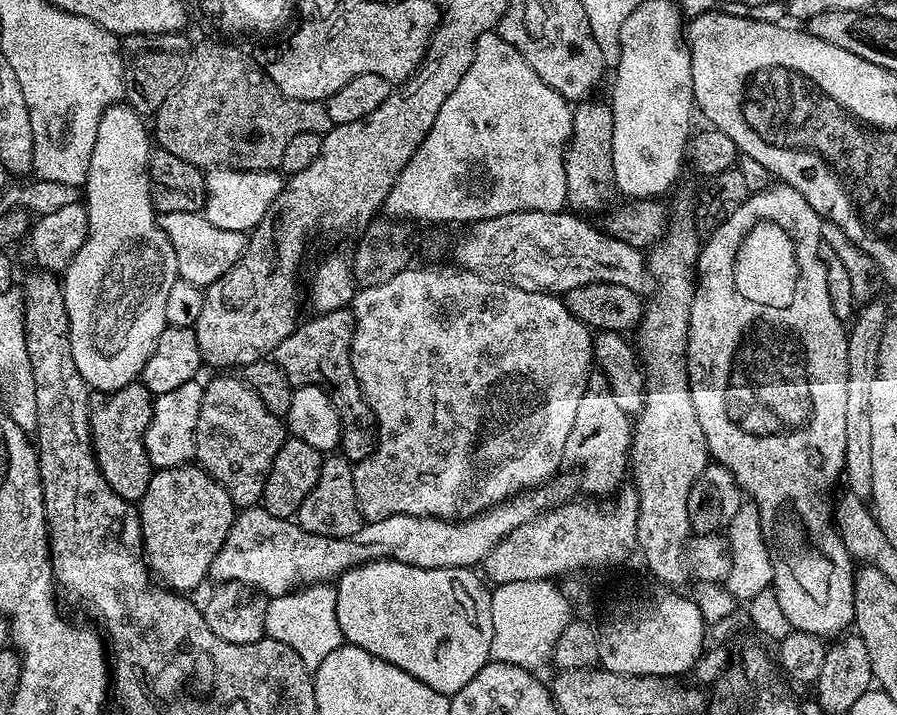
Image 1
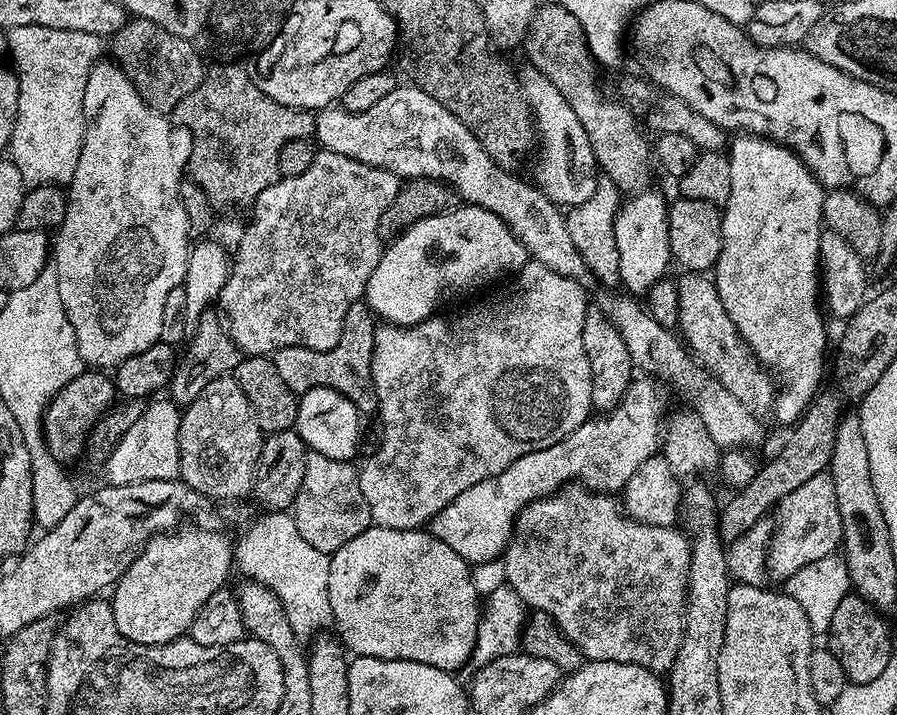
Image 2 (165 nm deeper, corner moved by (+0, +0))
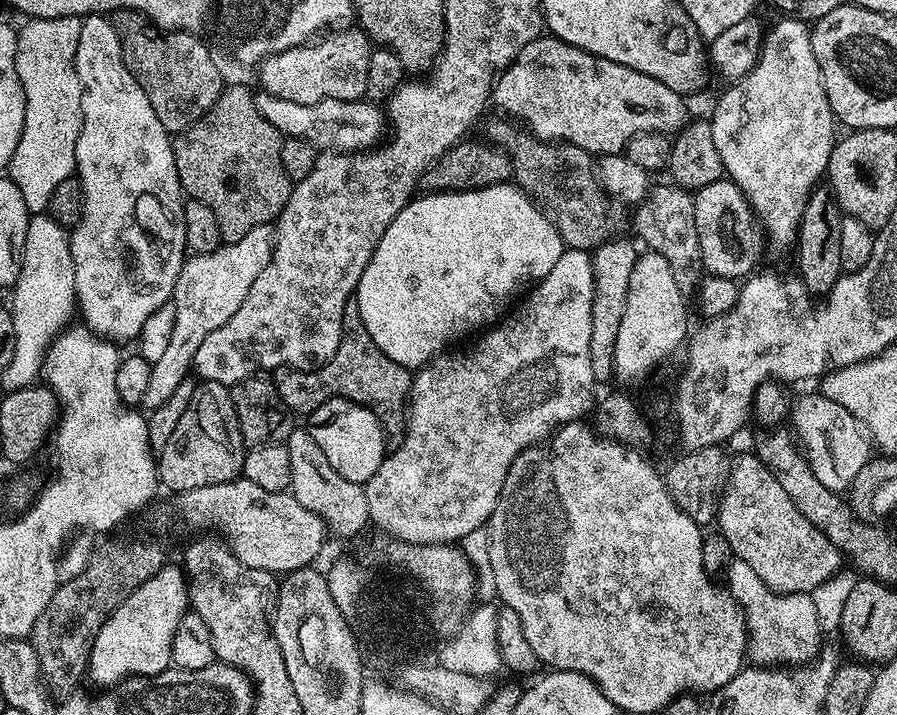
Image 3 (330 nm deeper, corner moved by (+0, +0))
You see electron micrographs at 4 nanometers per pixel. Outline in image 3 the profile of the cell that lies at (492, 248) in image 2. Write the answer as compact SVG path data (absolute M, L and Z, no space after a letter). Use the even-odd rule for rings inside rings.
M515 183L495 184L465 192L449 190L417 195L409 200L407 206L396 215L394 222L390 222L390 226L386 226L386 234L382 234L382 242L378 242L366 270L362 270L362 278L354 293L359 323L366 326L370 338L374 338L378 350L382 350L382 354L386 354L386 358L398 362L409 370L419 370L430 363L435 356L441 355L449 346L460 342L455 342L455 340L460 340L463 336L468 335L471 337L489 326L499 324L508 315L514 302L519 301L542 278L546 278L546 274L550 274L551 267L554 266L554 262L558 262L565 247L564 239L560 237L558 230L554 230L554 226L548 221L546 214L525 192L520 191Z

